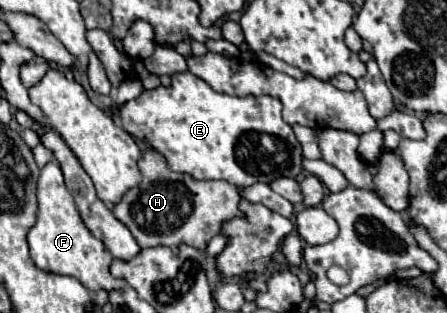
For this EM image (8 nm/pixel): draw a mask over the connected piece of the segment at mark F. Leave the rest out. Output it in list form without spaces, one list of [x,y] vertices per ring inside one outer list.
[[[49,162],[47,166],[41,168],[41,176],[37,180],[37,200],[39,200],[37,224],[31,228],[31,232],[27,236],[29,248],[31,248],[31,260],[35,262],[35,266],[45,272],[51,272],[51,274],[73,276],[87,290],[93,290],[93,292],[97,292],[97,290],[121,292],[125,288],[125,282],[113,278],[109,272],[113,256],[103,246],[103,242],[97,240],[85,228],[85,224],[75,208],[73,196],[65,188],[63,172],[57,162]]]

